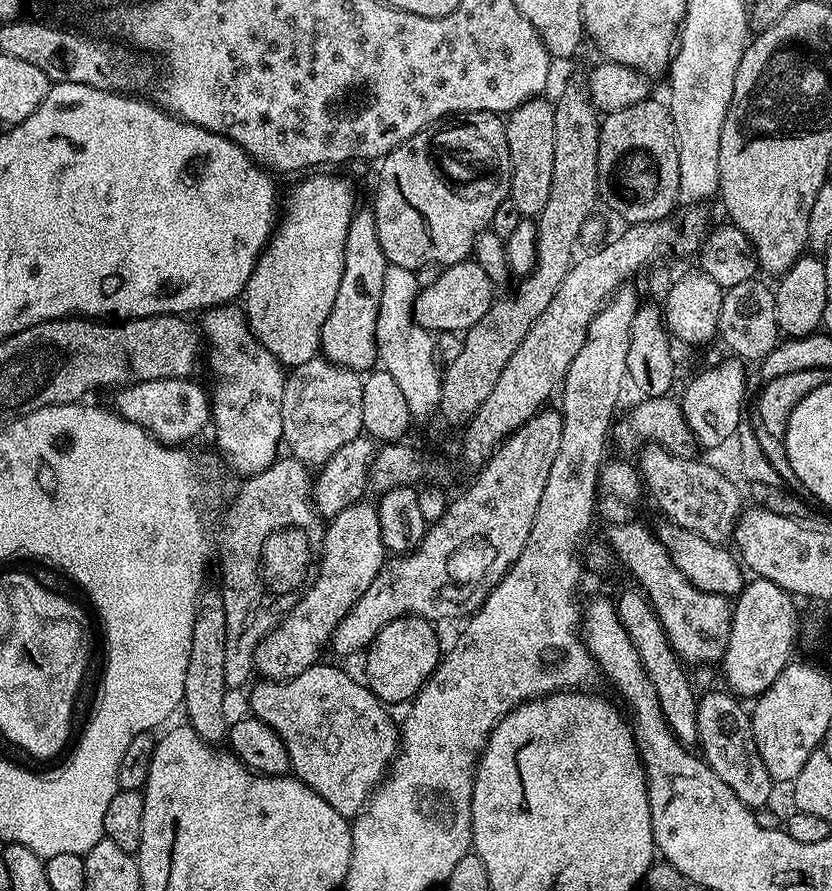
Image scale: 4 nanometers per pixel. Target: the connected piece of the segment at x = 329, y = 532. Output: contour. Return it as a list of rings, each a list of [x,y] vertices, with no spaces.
[[[360,499],[331,517],[324,529],[324,553],[320,555],[318,575],[305,588],[288,615],[273,628],[256,647],[257,673],[264,680],[289,680],[321,659],[320,651],[331,641],[334,630],[342,618],[366,594],[370,582],[386,563],[386,549],[382,543],[382,530],[378,526],[375,503]]]

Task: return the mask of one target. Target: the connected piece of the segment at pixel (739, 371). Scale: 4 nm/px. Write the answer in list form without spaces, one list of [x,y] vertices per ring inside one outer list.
[[[729,358],[721,364],[716,364],[713,368],[708,368],[705,372],[700,372],[684,388],[684,396],[679,397],[680,409],[690,426],[692,436],[701,449],[709,450],[714,446],[721,445],[730,434],[734,433],[744,412],[744,395],[748,392],[748,376],[744,373],[745,365],[739,359]]]

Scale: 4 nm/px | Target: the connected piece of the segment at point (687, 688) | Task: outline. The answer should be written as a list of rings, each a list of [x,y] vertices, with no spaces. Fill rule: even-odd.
[[[635,591],[624,592],[620,597],[615,597],[616,613],[628,627],[630,642],[634,642],[634,648],[638,650],[638,656],[642,658],[642,664],[646,666],[646,674],[650,674],[650,682],[654,682],[654,690],[658,693],[658,704],[662,706],[668,727],[681,744],[695,745],[699,734],[696,721],[699,708],[698,692],[692,689],[692,680],[688,677],[689,669],[685,667],[680,657],[676,655],[676,651],[670,646],[662,630],[662,622],[658,622],[656,611],[652,609],[647,596],[643,591]]]

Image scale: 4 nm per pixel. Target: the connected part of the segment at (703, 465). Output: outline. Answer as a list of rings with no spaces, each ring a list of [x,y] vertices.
[[[649,443],[645,448],[648,449],[638,459],[638,471],[647,495],[649,492],[656,499],[657,506],[668,515],[665,517],[680,528],[706,538],[706,542],[727,545],[733,539],[742,511],[737,485],[703,459],[675,456],[659,444]]]

